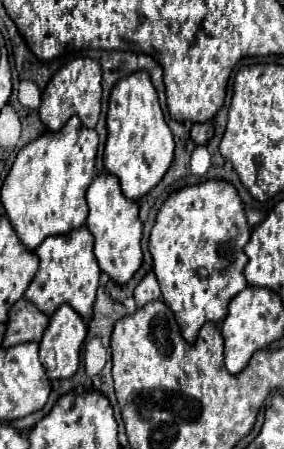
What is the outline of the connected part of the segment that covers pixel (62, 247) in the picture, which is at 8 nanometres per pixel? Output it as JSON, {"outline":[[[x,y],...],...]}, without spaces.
{"outline":[[[86,226],[76,228],[68,234],[48,236],[36,250],[40,258],[40,268],[30,282],[24,298],[36,302],[36,306],[40,306],[40,310],[44,310],[44,314],[48,316],[52,316],[56,308],[66,302],[88,322],[92,318],[92,306],[100,280],[100,266],[92,252],[92,242],[94,238]]]}

